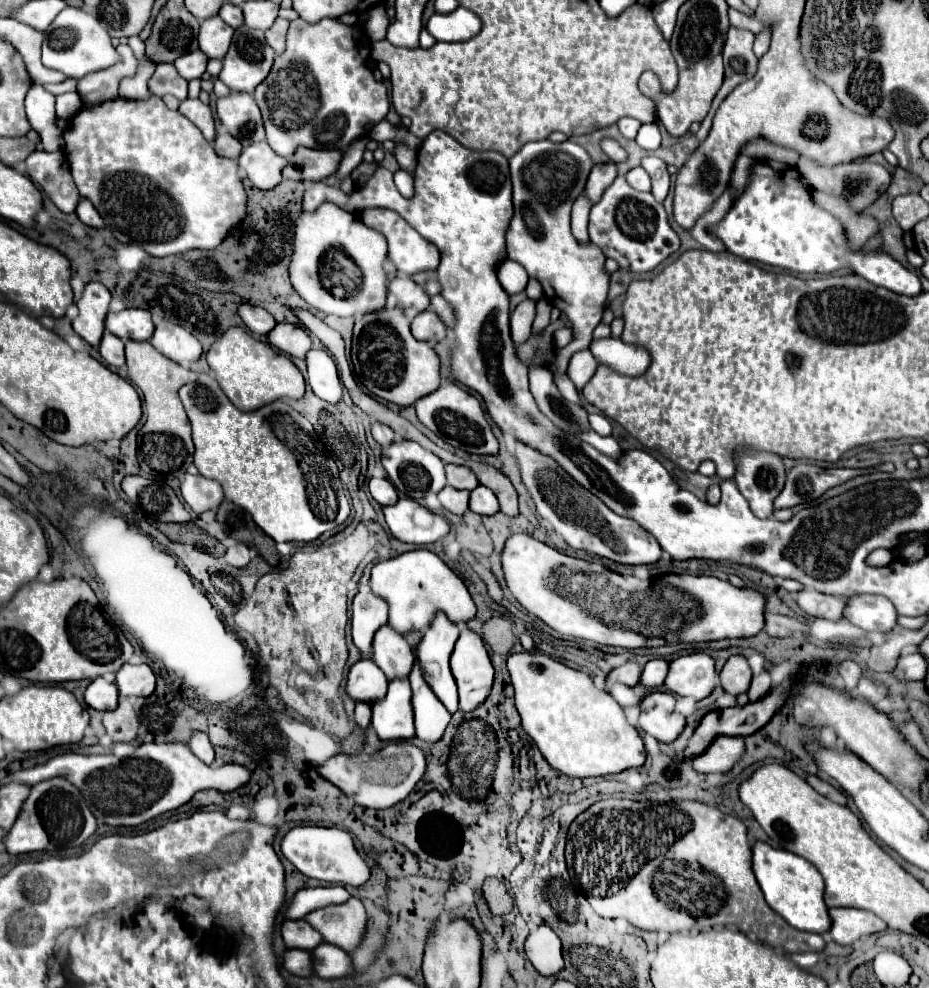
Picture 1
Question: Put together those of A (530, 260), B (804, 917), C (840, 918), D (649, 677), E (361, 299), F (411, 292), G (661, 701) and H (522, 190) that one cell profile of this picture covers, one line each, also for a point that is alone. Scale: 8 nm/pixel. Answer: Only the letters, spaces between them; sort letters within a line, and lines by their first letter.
A H
B
C
D
E
F
G

